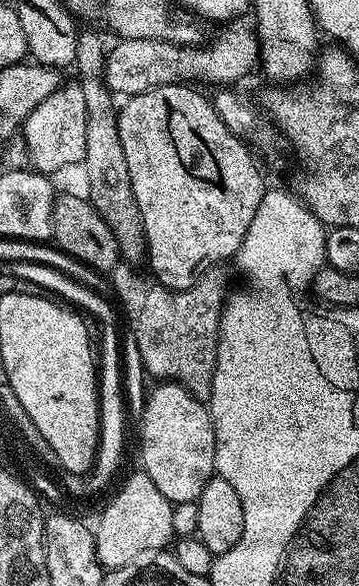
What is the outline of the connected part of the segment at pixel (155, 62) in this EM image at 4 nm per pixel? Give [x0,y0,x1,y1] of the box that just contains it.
[104,26,259,98]

